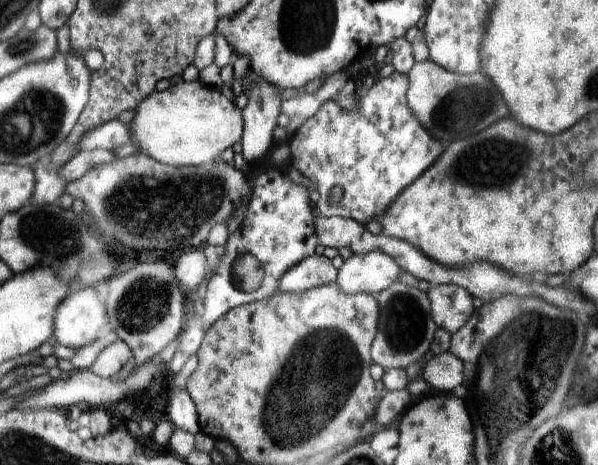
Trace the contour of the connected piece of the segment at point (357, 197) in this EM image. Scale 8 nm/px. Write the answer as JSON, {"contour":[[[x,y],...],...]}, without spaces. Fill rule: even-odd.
{"contour":[[[395,71],[376,82],[364,96],[360,96],[356,101],[356,109],[352,111],[342,109],[335,100],[322,103],[318,113],[304,121],[290,137],[289,163],[311,183],[316,182],[316,191],[320,194],[320,199],[315,205],[317,215],[353,219],[363,226],[374,219],[378,220],[386,213],[390,203],[442,155],[445,147],[431,137],[418,123],[418,119],[410,113],[407,102],[408,88],[409,77]],[[334,186],[341,188],[342,195],[339,202],[330,204],[329,193]]]}

